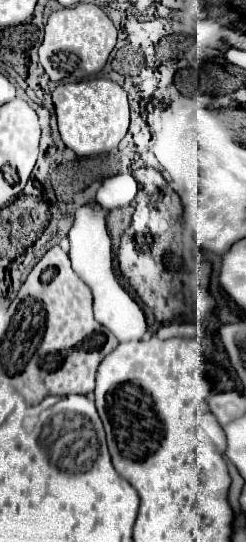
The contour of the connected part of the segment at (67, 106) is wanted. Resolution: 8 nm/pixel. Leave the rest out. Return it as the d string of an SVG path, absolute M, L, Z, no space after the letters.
M96 77L78 83L58 85L52 93L52 101L56 107L62 141L78 157L94 157L100 153L108 153L122 141L122 137L128 131L130 109L128 109L126 91L110 79Z

